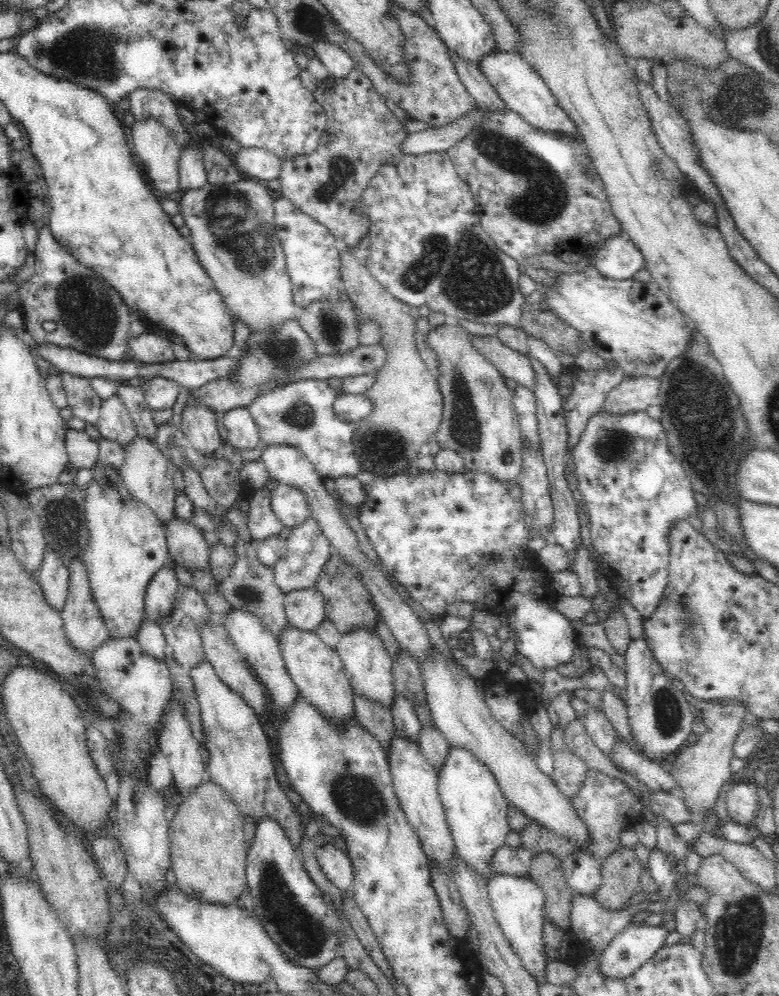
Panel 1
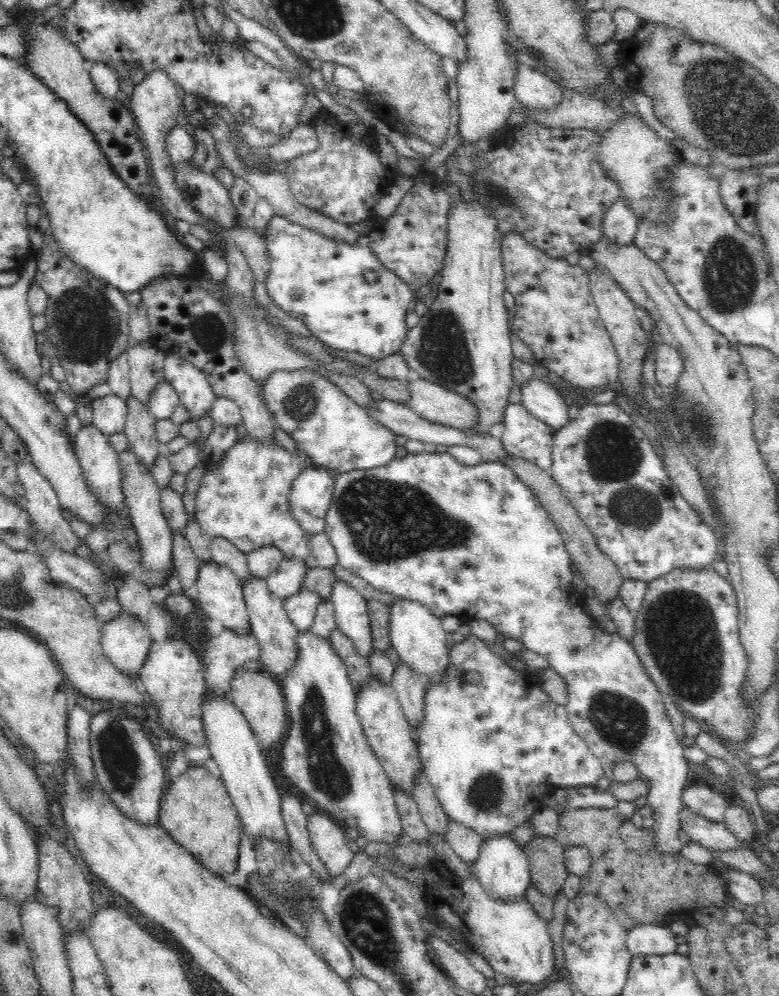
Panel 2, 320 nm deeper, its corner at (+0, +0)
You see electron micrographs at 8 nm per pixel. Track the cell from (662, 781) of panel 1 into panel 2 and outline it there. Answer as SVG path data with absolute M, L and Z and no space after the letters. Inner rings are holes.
M690 786L683 790L682 802L695 815L700 815L712 822L724 822L726 817L726 802L722 794L716 794L708 786Z

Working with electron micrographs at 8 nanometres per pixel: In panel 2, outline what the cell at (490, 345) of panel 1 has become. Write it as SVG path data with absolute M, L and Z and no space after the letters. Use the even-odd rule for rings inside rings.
M532 377L521 386L521 396L521 403L532 417L545 422L553 432L558 432L570 424L569 407L546 382Z

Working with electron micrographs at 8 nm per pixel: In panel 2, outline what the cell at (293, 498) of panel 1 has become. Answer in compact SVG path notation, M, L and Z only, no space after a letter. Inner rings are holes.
M310 465L292 485L288 497L292 516L308 534L324 531L325 514L332 502L335 474Z

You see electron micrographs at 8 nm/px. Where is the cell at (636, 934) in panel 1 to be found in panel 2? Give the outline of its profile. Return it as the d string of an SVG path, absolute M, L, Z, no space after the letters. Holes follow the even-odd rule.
M642 924L628 931L626 945L632 957L672 954L678 946L675 936L668 926Z

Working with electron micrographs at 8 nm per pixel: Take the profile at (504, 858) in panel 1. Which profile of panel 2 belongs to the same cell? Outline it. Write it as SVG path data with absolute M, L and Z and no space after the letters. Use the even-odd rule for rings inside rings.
M451 818L446 820L446 825L448 830L444 832L444 840L463 862L473 864L478 856L482 837L462 822L456 822Z

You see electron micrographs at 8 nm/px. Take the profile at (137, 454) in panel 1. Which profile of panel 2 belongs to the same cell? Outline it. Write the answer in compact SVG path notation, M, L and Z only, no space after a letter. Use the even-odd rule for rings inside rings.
M133 394L125 402L127 418L123 432L128 438L130 451L150 470L160 446L156 437L156 420L150 414L147 404L140 403Z

